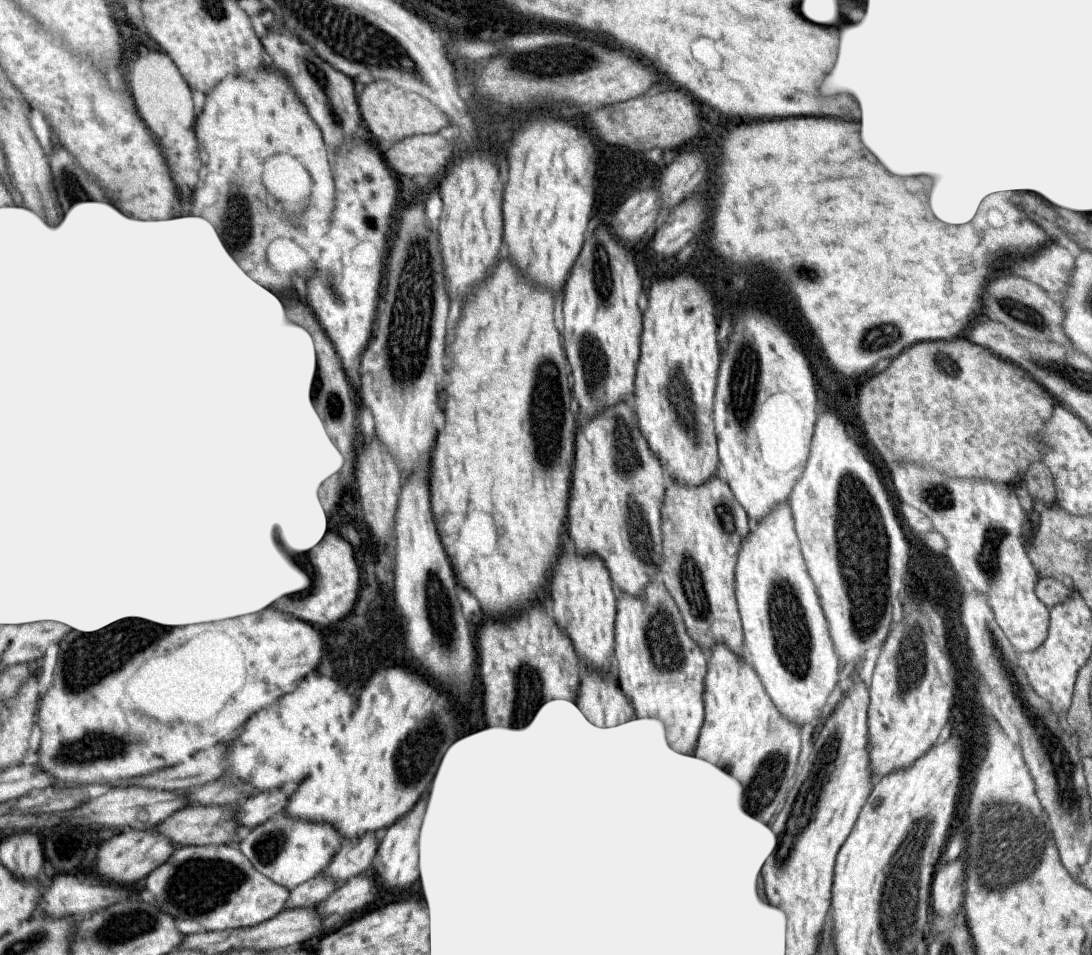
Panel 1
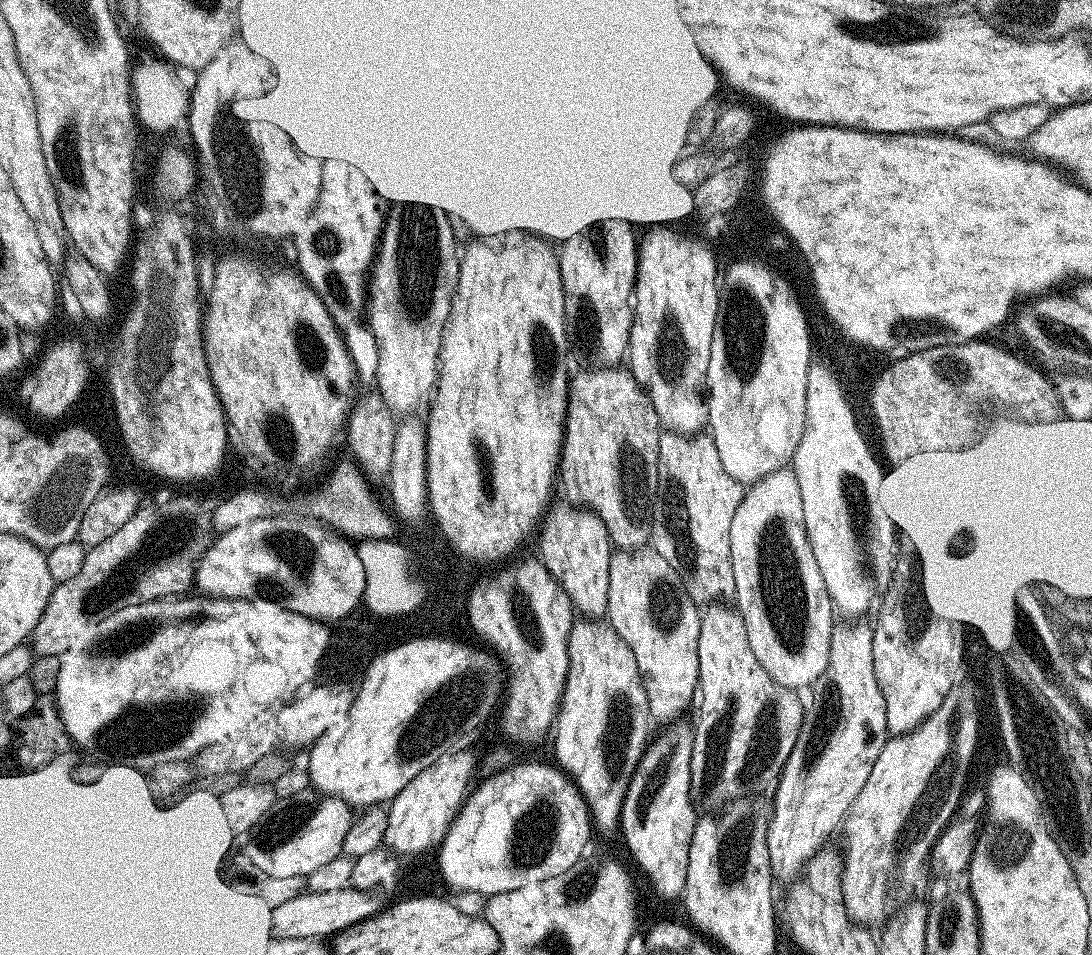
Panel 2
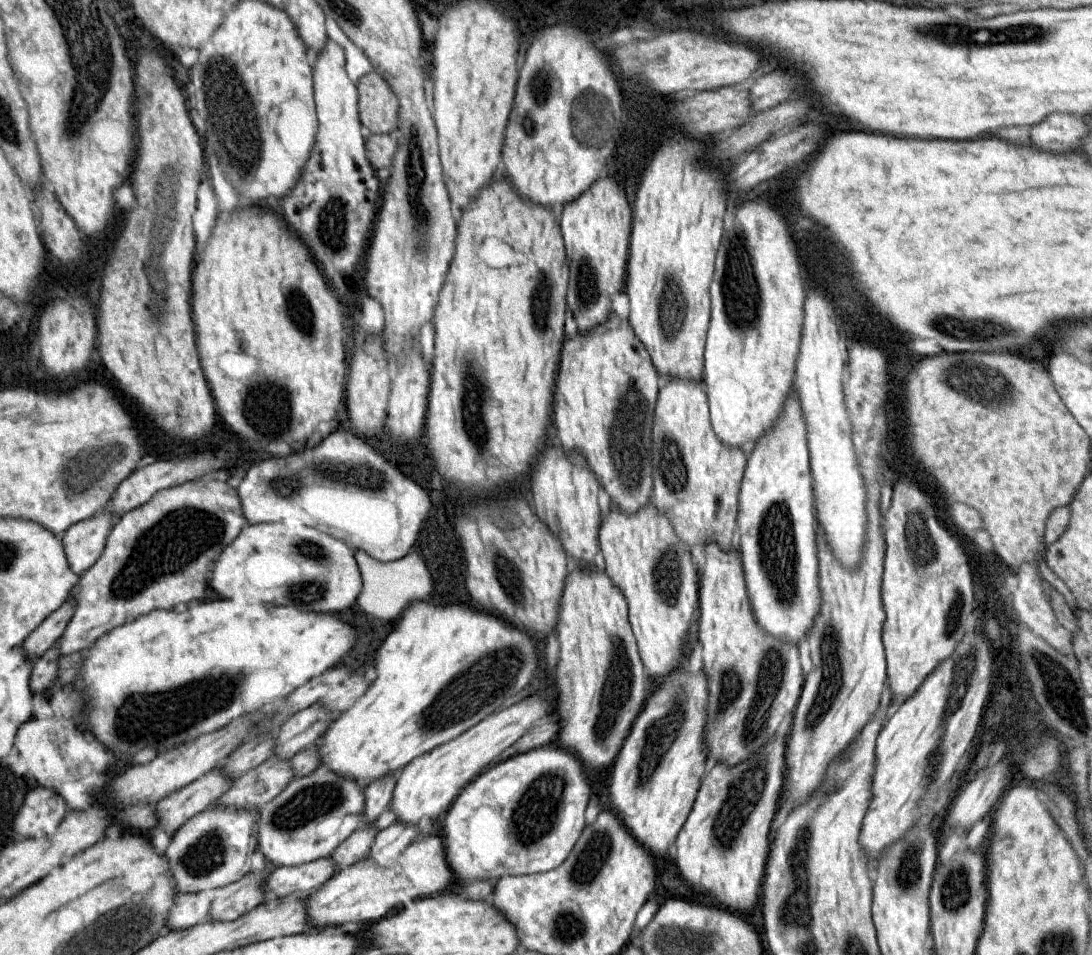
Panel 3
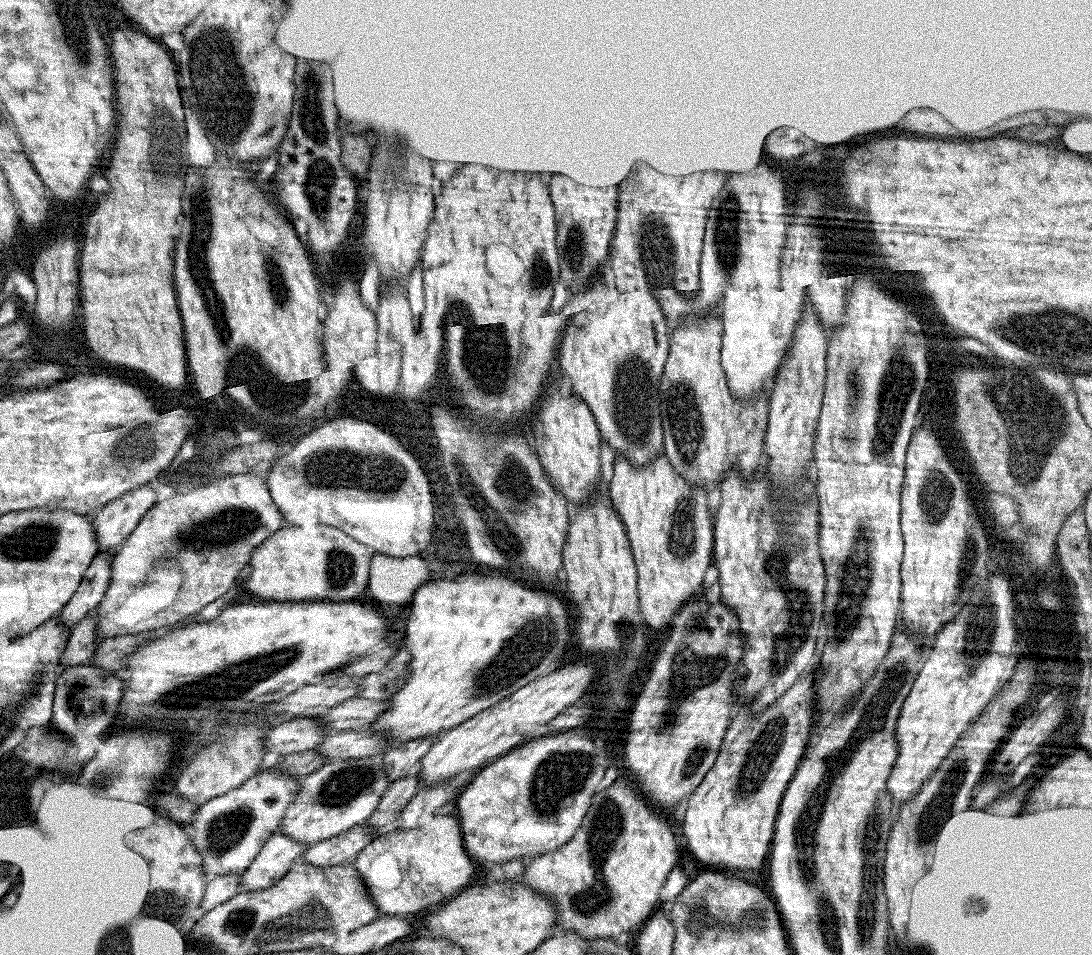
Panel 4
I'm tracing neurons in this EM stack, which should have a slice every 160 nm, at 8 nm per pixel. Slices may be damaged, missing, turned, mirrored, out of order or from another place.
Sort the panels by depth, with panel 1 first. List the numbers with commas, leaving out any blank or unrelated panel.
1, 2, 3, 4

